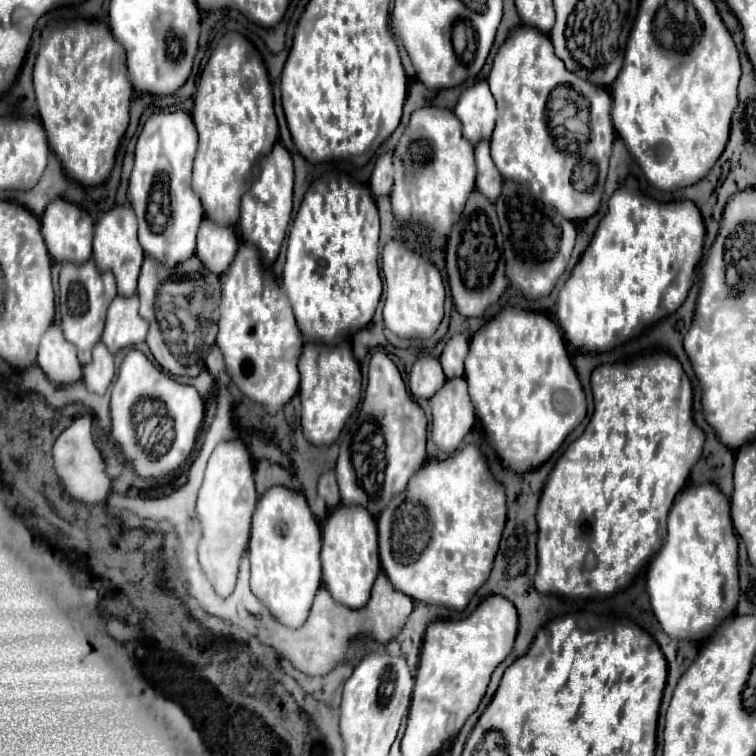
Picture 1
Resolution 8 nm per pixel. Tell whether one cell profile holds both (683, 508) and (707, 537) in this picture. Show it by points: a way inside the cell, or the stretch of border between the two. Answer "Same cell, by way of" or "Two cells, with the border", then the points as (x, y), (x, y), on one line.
Same cell, by way of (706, 524)

